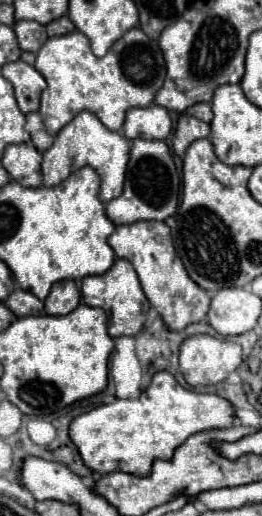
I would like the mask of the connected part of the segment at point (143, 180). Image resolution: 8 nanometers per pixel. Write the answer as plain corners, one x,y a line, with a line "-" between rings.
135,139
131,147
131,159
127,165
125,189
117,199
105,203
105,211
115,225
135,223
141,219
165,221
169,215
177,211
177,197
179,197
179,175
165,141

